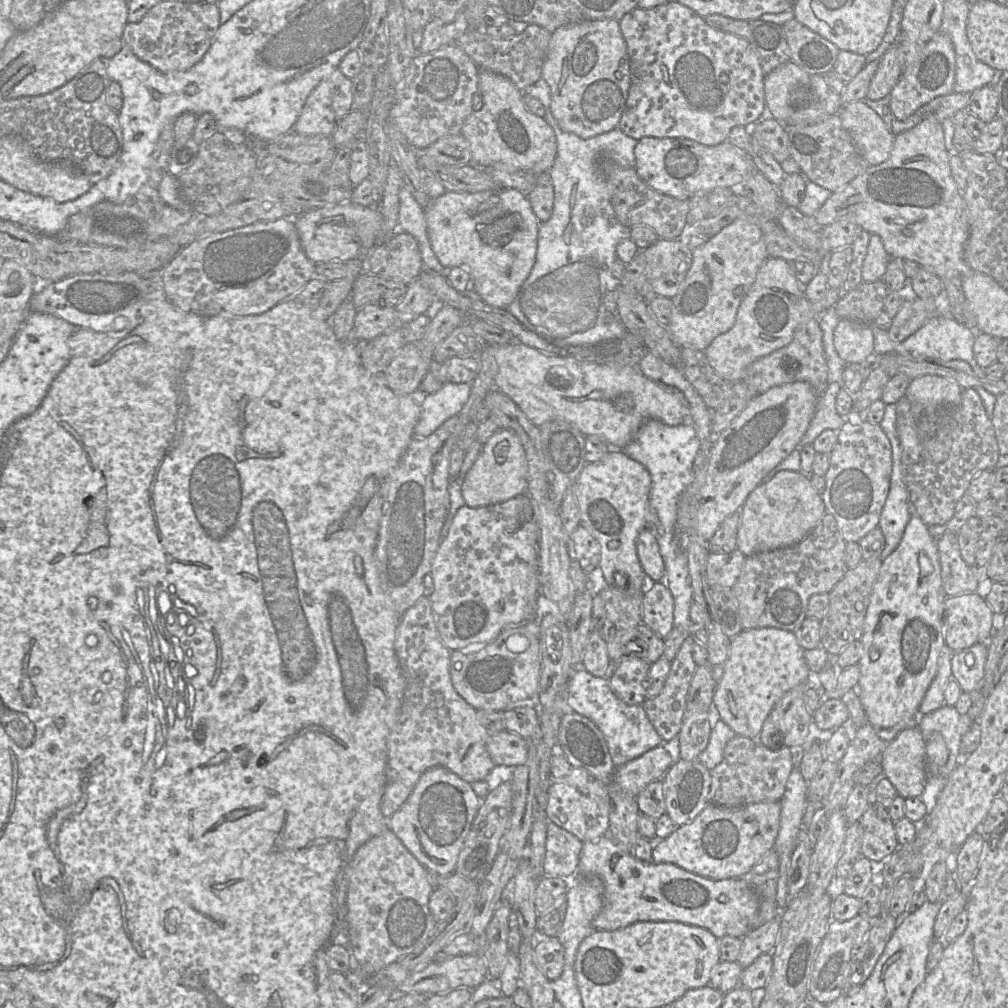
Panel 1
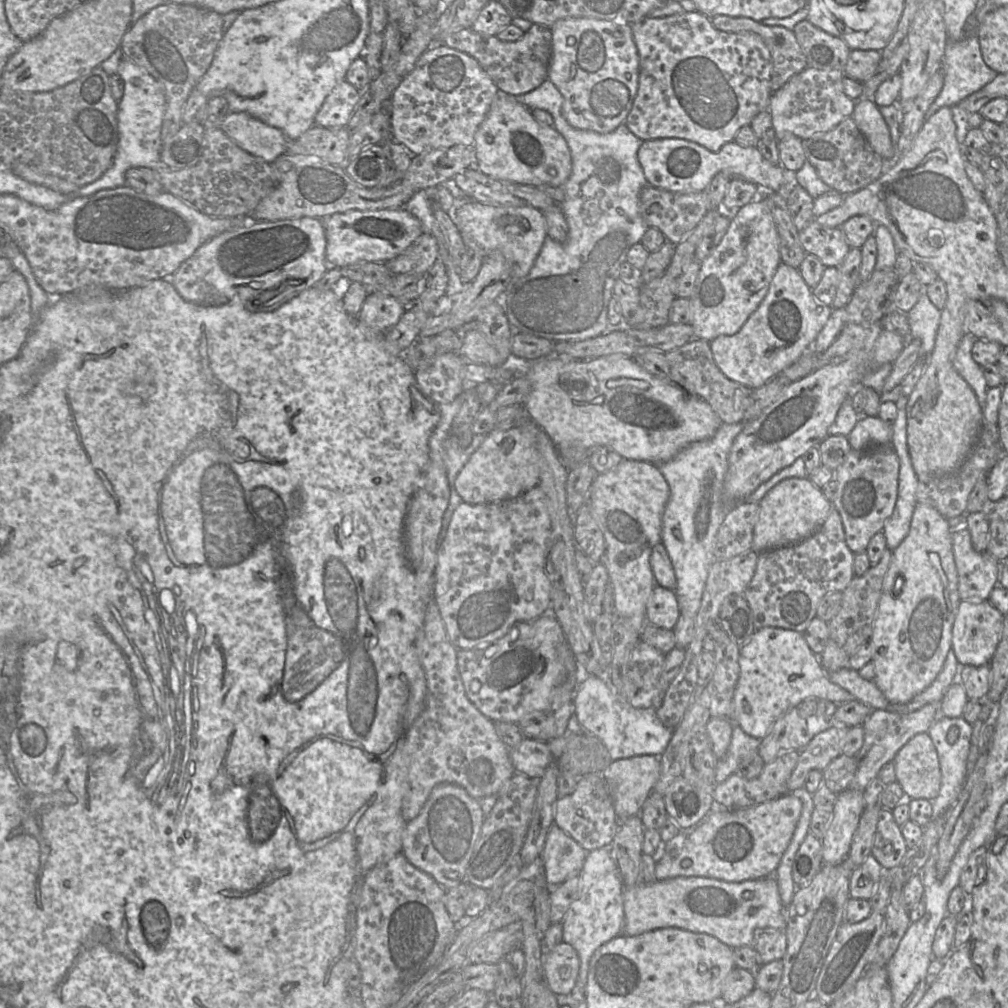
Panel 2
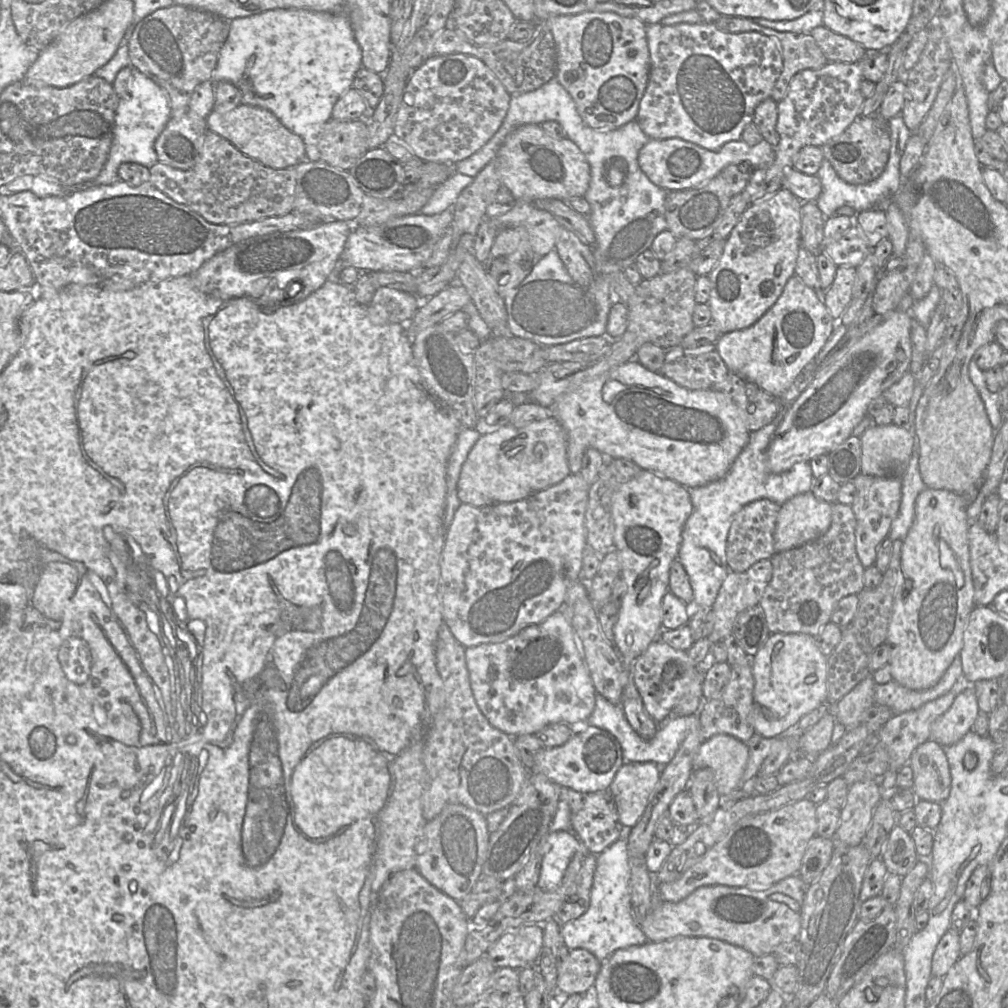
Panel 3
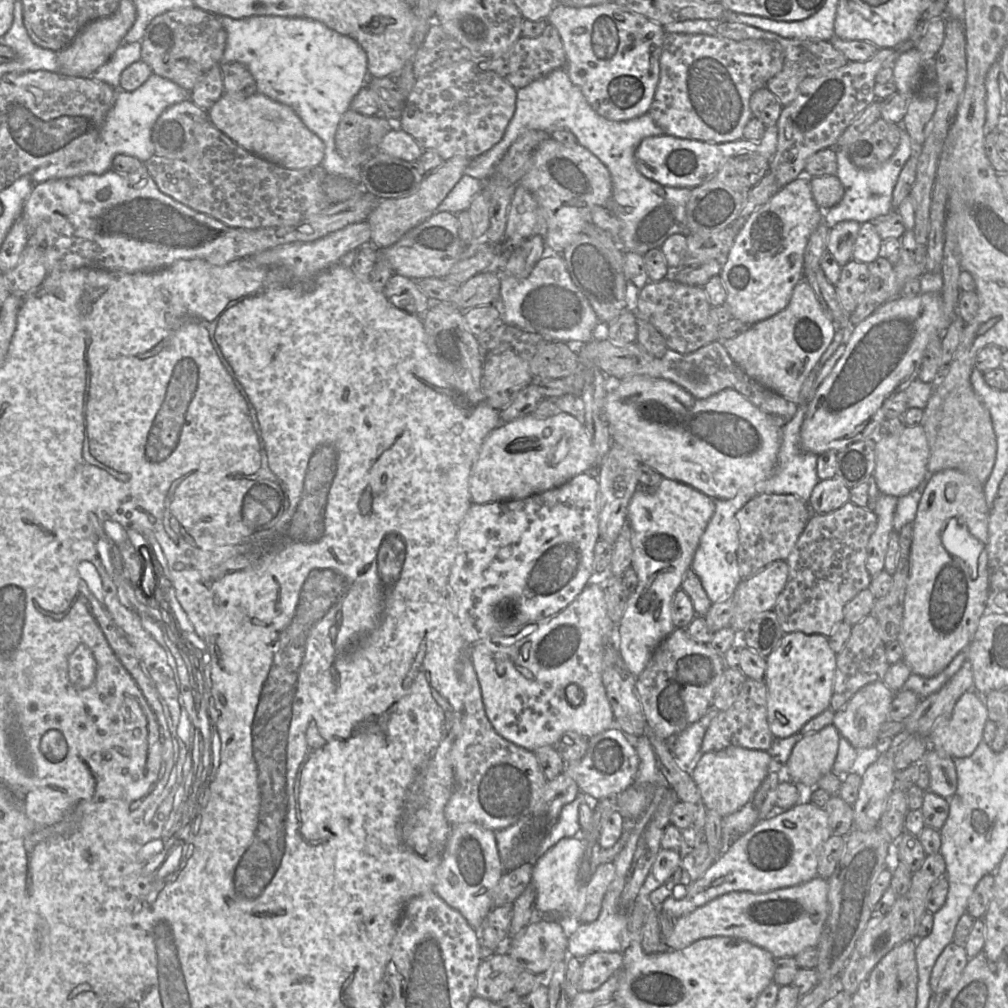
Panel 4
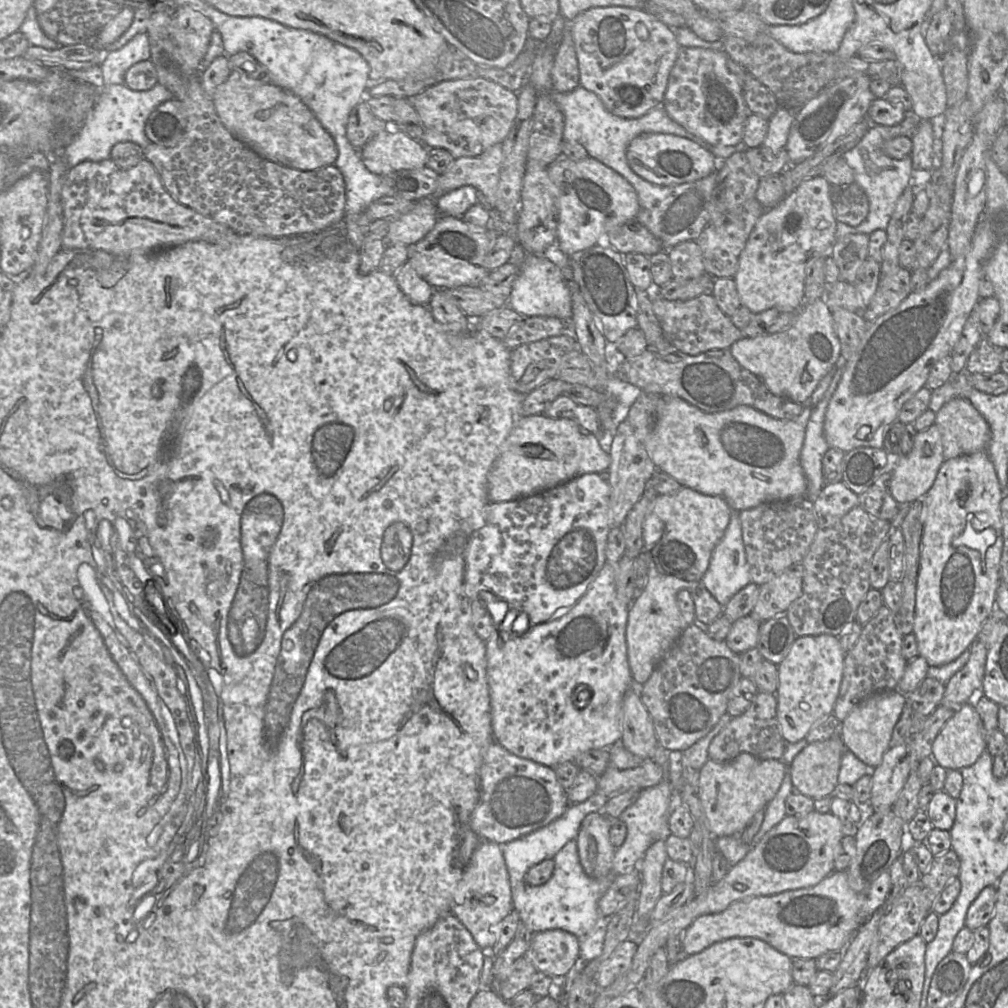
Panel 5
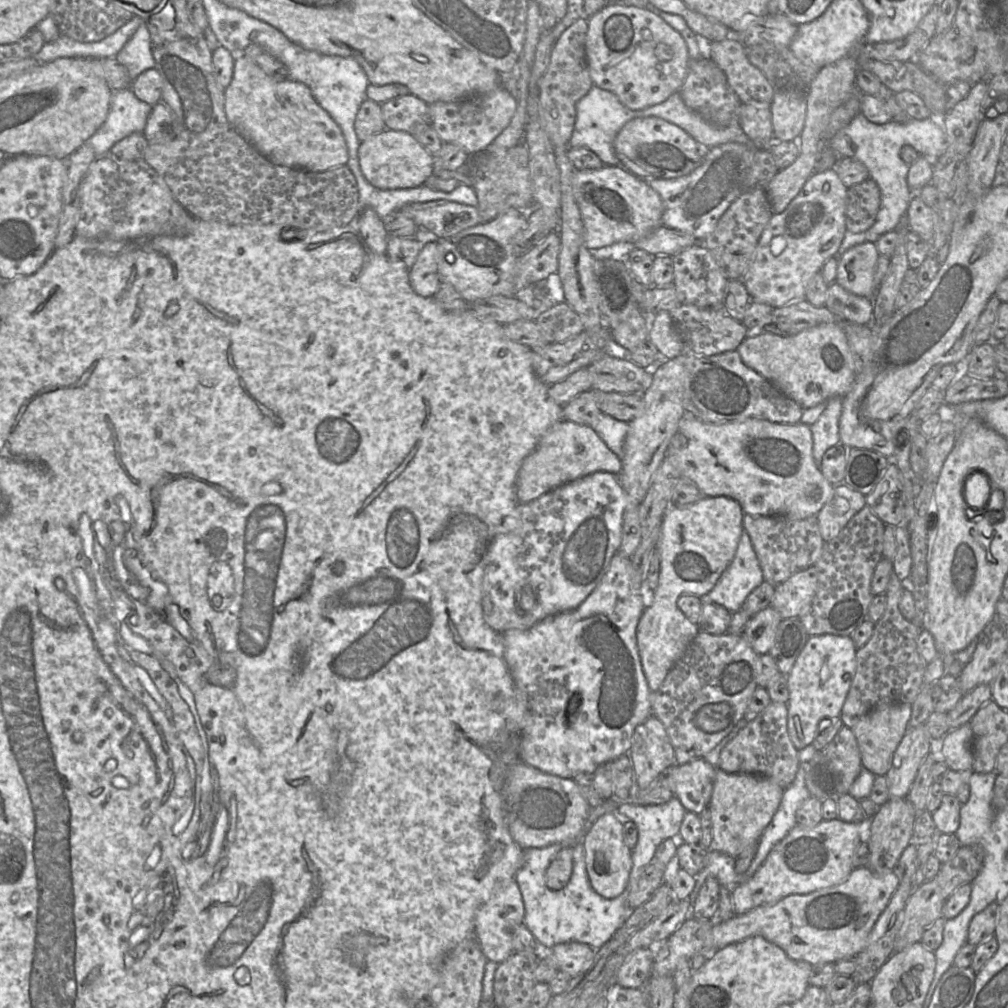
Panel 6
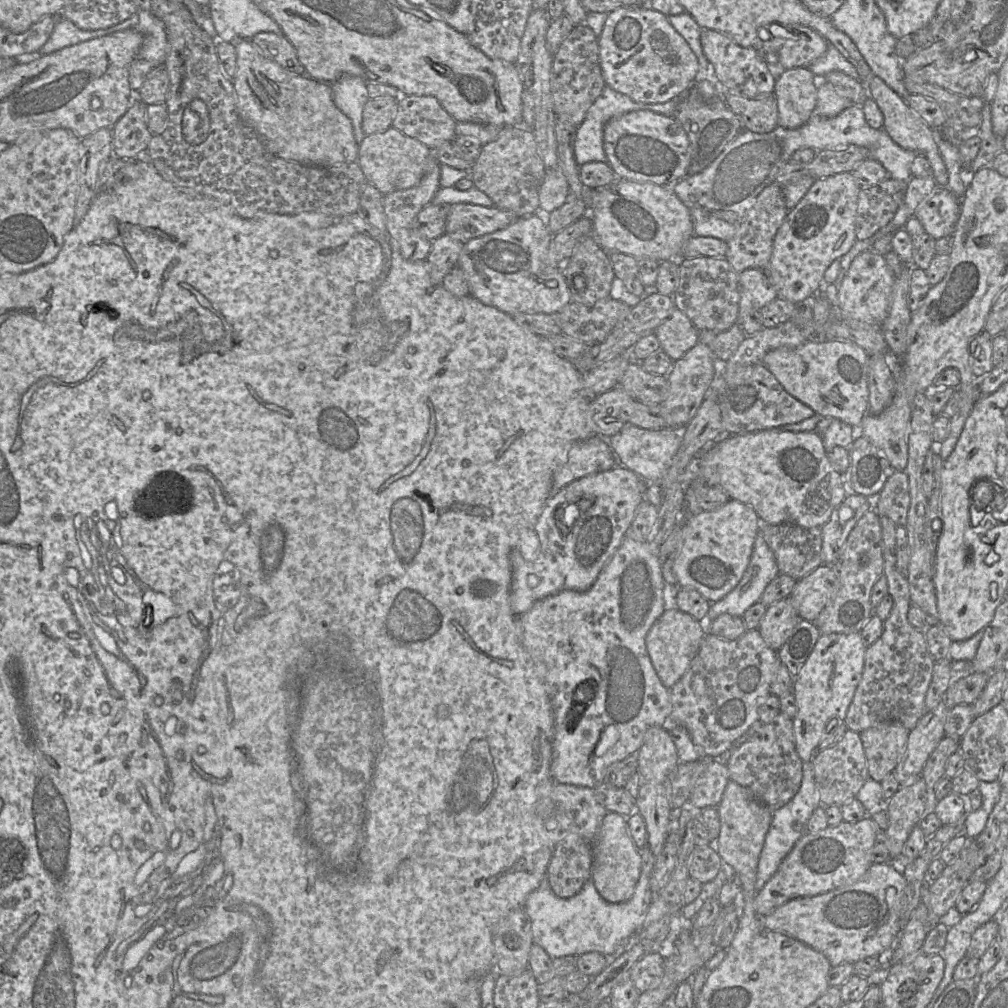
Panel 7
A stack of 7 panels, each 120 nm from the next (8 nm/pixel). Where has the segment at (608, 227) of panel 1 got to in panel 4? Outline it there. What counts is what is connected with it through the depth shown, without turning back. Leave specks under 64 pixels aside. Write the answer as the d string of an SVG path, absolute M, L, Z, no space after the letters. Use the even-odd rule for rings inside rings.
M565 68L556 69L547 76L533 81L528 86L517 89L516 110L502 139L484 154L471 159L464 174L484 182L492 176L501 158L524 132L542 130L552 133L559 129L570 131L576 137L577 142L594 154L609 170L612 178L612 196L605 207L621 223L617 244L624 252L644 255L651 249L660 248L664 241L673 234L687 236L689 232L686 224L686 205L691 189L662 186L643 176L634 163L634 153L640 142L647 137L665 135L663 130L654 123L648 113L622 122L612 121L600 116L591 108L581 89L572 83ZM563 256L541 258L530 275L518 279L505 272L497 272L501 280L498 306L501 311L501 323L515 326L527 333L539 334L546 341L562 342L569 345L581 345L592 339L602 339L601 322L583 292L573 283L566 268Z

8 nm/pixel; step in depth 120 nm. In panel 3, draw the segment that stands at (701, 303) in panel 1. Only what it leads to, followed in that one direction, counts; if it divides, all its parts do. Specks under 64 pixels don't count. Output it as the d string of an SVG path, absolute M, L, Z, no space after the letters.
M780 188L774 194L764 196L753 204L750 204L743 212L740 220L732 229L730 235L726 239L723 253L715 266L715 268L707 275L711 283L710 296L705 303L709 306L711 311L711 322L709 325L714 326L722 334L732 332L735 330L741 330L753 325L758 321L777 301L781 295L784 286L788 279L795 275L795 265L798 256L798 250L801 245L801 205L802 201L798 199L793 193L786 188Z

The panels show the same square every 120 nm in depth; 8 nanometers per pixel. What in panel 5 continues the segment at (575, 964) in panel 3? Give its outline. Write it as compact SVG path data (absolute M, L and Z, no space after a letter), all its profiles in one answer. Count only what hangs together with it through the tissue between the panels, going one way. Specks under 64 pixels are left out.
M626 940L616 947L594 978L600 989L610 986L620 975L630 969L637 948L638 944L631 940Z

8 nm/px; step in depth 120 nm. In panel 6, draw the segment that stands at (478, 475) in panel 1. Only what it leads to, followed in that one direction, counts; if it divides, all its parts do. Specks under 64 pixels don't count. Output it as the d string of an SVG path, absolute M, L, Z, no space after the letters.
M562 419L541 437L536 449L522 462L516 481L516 497L520 503L527 503L567 482L594 472L618 475L621 469L620 458L590 426Z

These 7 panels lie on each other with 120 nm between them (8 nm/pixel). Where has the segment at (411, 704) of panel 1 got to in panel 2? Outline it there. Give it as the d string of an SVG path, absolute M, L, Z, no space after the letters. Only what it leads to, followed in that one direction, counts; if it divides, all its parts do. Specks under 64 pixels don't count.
M430 600L426 608L424 623L416 640L416 650L425 674L427 694L424 710L407 729L404 737L409 767L409 785L402 805L402 816L406 822L416 818L433 788L439 784L456 784L479 800L496 796L516 773L510 759L510 749L498 736L494 722L483 715L465 693L457 664L458 649L448 638L435 601Z

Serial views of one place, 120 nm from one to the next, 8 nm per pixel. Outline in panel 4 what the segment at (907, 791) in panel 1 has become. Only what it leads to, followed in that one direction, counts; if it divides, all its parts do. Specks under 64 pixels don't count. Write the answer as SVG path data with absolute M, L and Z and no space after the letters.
M930 748L922 762L929 772L929 791L950 800L957 789L957 772L953 759L941 756Z

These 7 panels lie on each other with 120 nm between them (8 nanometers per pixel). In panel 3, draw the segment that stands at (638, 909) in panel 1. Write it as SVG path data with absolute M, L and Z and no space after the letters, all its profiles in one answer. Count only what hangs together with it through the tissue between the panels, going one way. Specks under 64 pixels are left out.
M797 874L765 890L726 885L701 886L680 902L663 901L639 926L651 942L677 936L709 937L739 946L754 956L772 955L780 944L797 939L807 889L808 885Z

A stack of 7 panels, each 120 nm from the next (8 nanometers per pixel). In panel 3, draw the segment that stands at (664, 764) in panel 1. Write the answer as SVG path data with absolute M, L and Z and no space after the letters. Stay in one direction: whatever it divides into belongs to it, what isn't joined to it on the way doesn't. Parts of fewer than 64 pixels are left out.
M652 762L624 763L619 768L609 790L623 826L632 828L641 818L661 769Z

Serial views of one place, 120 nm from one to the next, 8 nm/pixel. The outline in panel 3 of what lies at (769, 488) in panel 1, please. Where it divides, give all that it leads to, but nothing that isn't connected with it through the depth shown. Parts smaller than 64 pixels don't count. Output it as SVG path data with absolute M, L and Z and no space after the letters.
M812 491L781 504L774 532L774 547L782 552L811 542L830 527L832 504L818 499Z

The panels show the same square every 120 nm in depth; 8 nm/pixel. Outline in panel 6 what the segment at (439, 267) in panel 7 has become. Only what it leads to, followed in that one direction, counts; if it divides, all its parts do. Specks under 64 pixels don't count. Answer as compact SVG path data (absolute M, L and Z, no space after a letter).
M428 238L423 243L416 261L409 268L410 285L422 297L433 297L440 284L438 239L440 238Z

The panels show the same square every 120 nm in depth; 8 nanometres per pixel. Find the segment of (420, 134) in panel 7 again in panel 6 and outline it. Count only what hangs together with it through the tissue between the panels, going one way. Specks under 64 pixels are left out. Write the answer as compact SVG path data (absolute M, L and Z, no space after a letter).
M412 94L380 104L387 129L412 134L416 125L430 124L429 105Z

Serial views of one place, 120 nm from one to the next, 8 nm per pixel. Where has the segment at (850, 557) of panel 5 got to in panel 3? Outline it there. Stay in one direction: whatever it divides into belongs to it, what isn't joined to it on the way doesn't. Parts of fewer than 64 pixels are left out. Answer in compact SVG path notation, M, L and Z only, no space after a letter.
M832 504L831 524L826 533L804 545L775 553L769 560L773 566L771 581L759 605L762 607L771 633L805 633L816 636L830 622L836 604L845 596L858 595L864 588L864 567L855 545L856 517L850 505Z

